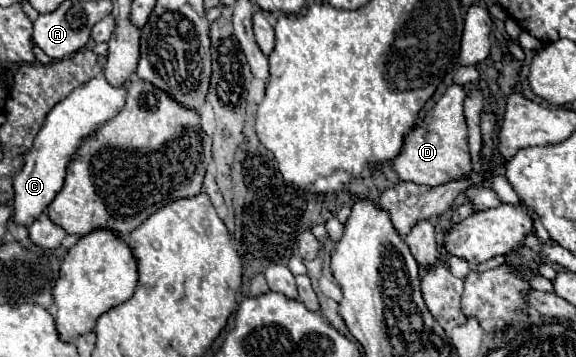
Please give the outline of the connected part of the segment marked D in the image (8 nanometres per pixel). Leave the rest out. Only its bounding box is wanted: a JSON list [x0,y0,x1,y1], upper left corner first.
[390,85,472,185]

